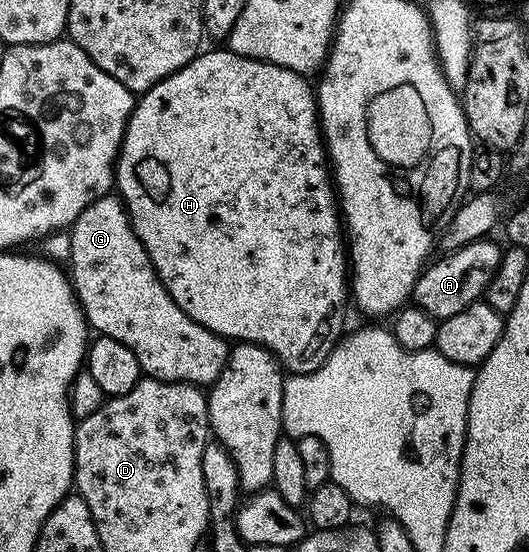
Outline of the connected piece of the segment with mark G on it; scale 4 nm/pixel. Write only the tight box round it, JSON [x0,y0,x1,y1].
[67,193,229,385]

